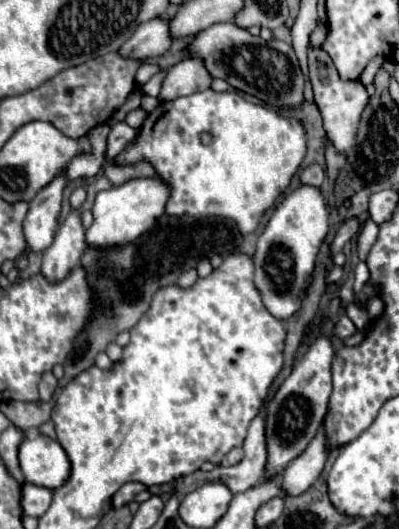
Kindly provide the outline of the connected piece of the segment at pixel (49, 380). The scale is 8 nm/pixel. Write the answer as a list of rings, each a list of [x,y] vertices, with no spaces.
[[[46,372],[44,376],[42,376],[42,380],[40,380],[40,384],[38,384],[38,390],[40,390],[40,400],[42,402],[48,402],[50,398],[52,398],[52,394],[54,394],[54,390],[56,390],[56,378],[54,378],[54,374],[52,372]]]

